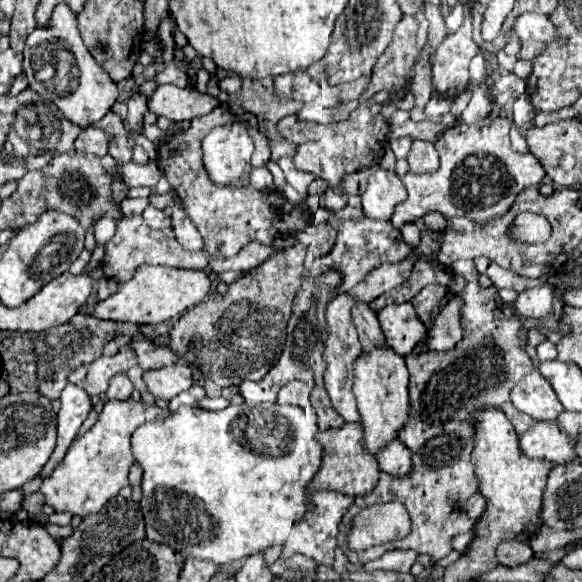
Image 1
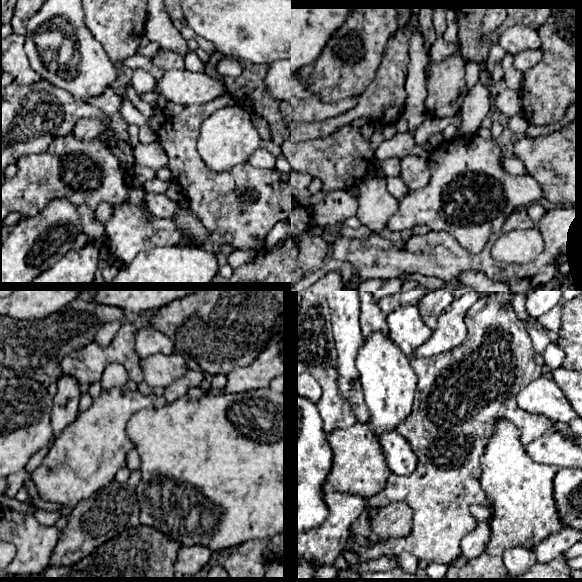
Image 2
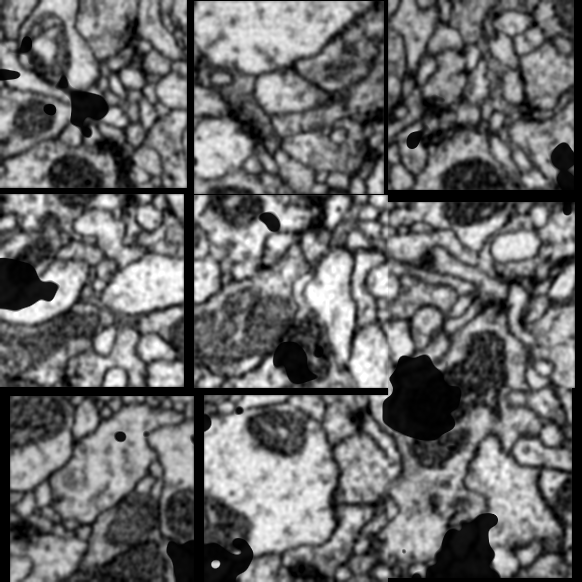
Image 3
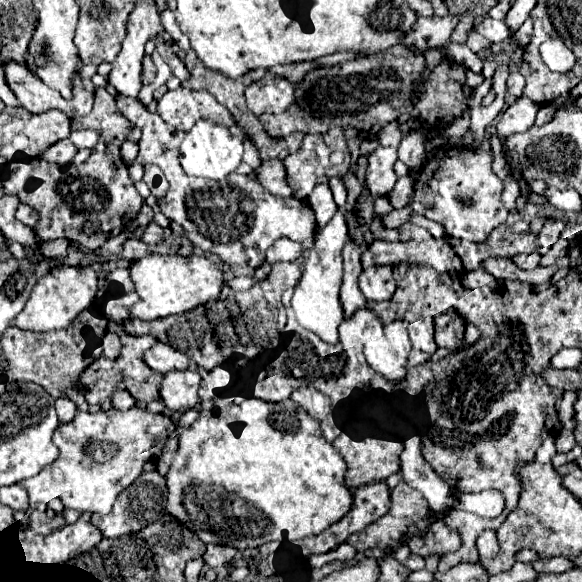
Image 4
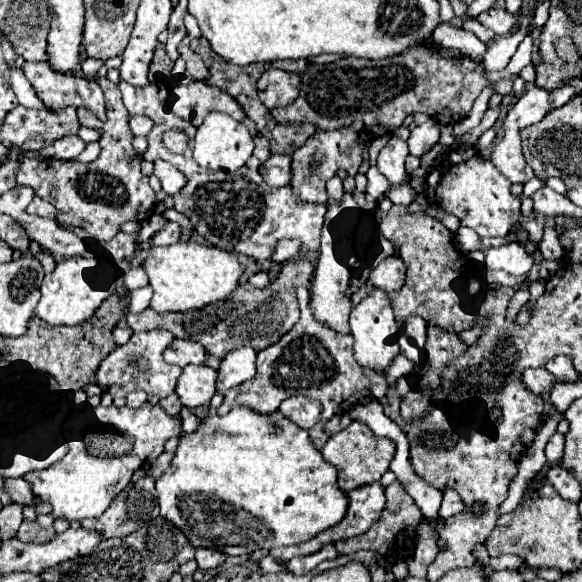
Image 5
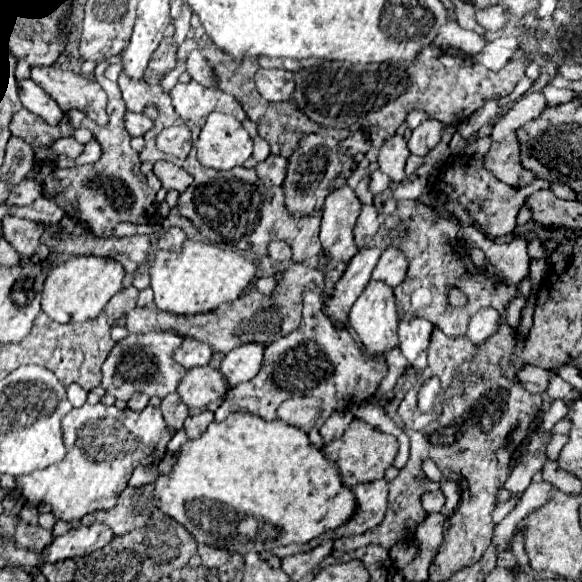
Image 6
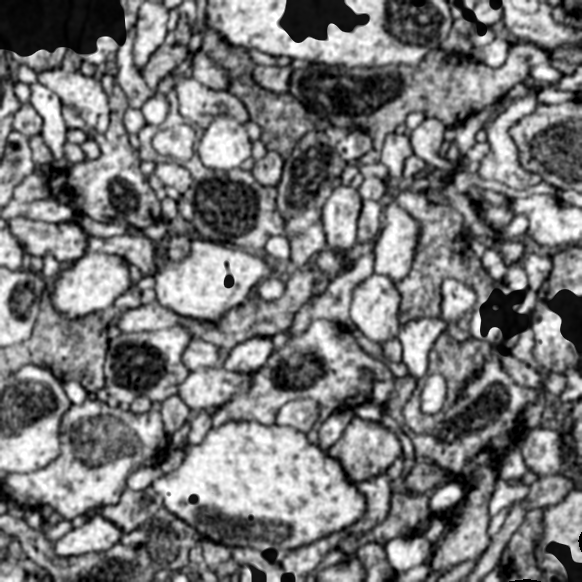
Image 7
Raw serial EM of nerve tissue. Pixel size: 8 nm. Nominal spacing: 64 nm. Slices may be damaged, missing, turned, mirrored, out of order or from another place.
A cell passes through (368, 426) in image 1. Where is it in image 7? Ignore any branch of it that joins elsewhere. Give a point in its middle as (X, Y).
(376, 301)

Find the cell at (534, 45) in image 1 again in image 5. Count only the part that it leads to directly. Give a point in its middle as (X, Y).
(542, 13)

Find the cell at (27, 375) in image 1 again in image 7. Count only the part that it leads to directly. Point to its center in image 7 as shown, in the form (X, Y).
(76, 350)

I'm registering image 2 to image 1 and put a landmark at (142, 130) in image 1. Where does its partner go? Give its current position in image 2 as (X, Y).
(144, 113)

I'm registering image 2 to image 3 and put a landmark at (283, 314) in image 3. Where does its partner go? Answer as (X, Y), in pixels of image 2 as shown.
(274, 308)

